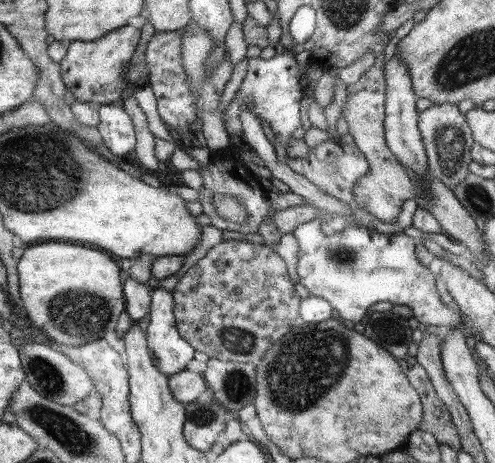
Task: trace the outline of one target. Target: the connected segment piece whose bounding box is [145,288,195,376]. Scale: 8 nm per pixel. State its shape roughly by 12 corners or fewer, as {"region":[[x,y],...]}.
{"region":[[150,294],[146,343],[159,372],[171,376],[193,358],[175,328],[171,294]]}

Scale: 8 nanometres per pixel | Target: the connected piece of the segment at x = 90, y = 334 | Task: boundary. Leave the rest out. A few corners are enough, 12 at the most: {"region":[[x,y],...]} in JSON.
{"region":[[27,247],[28,322],[56,343],[103,339],[123,312],[97,248]]}

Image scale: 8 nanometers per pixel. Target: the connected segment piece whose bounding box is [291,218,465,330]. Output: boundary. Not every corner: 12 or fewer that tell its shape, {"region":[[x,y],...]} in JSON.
{"region":[[319,218],[293,230],[296,278],[343,320],[377,302],[464,329],[418,240]]}

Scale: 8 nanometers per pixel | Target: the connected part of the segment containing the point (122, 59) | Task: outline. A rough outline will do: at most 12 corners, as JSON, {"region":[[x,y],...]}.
{"region":[[141,31],[71,41],[59,62],[75,100],[115,104]]}

